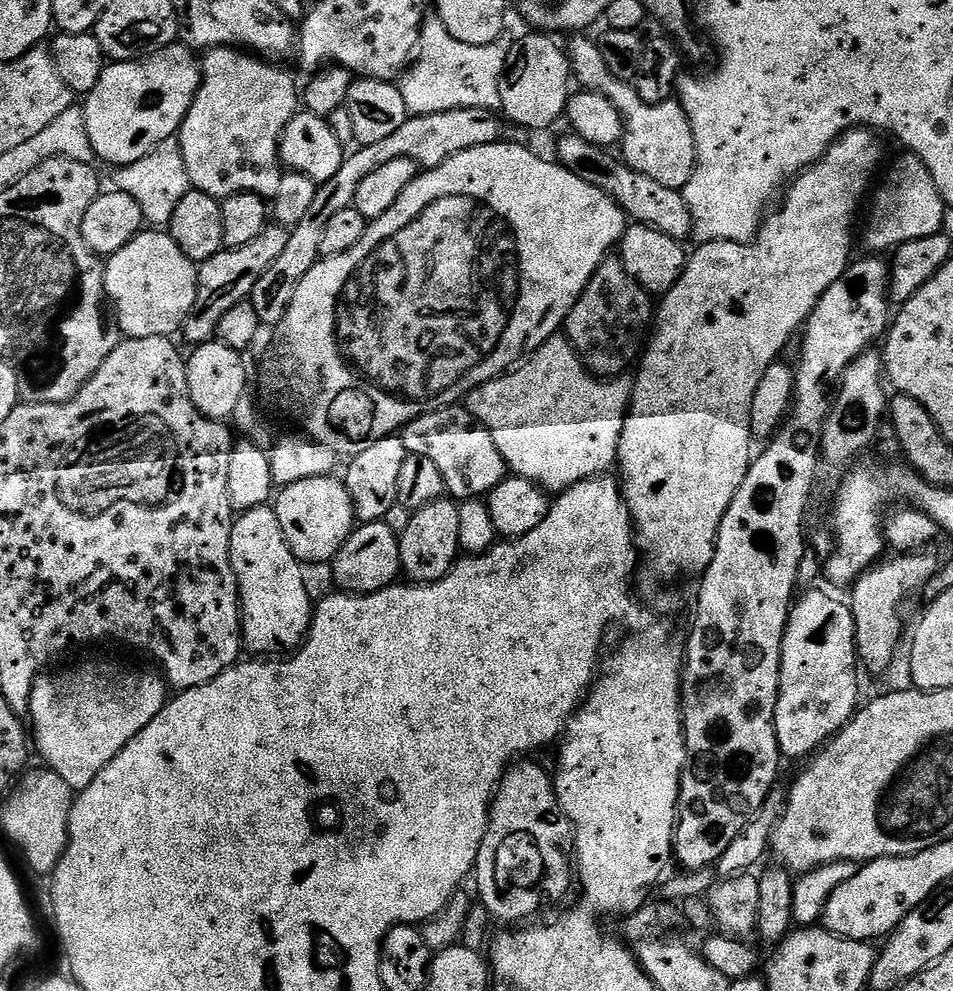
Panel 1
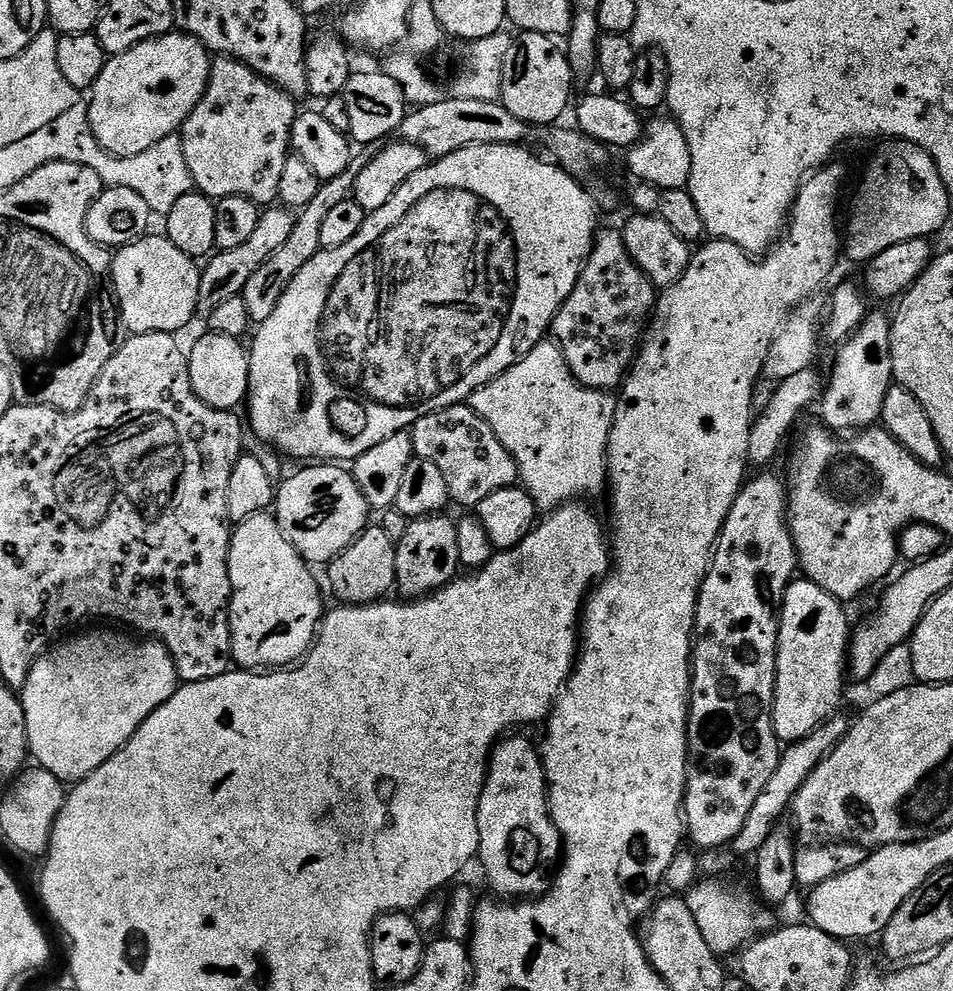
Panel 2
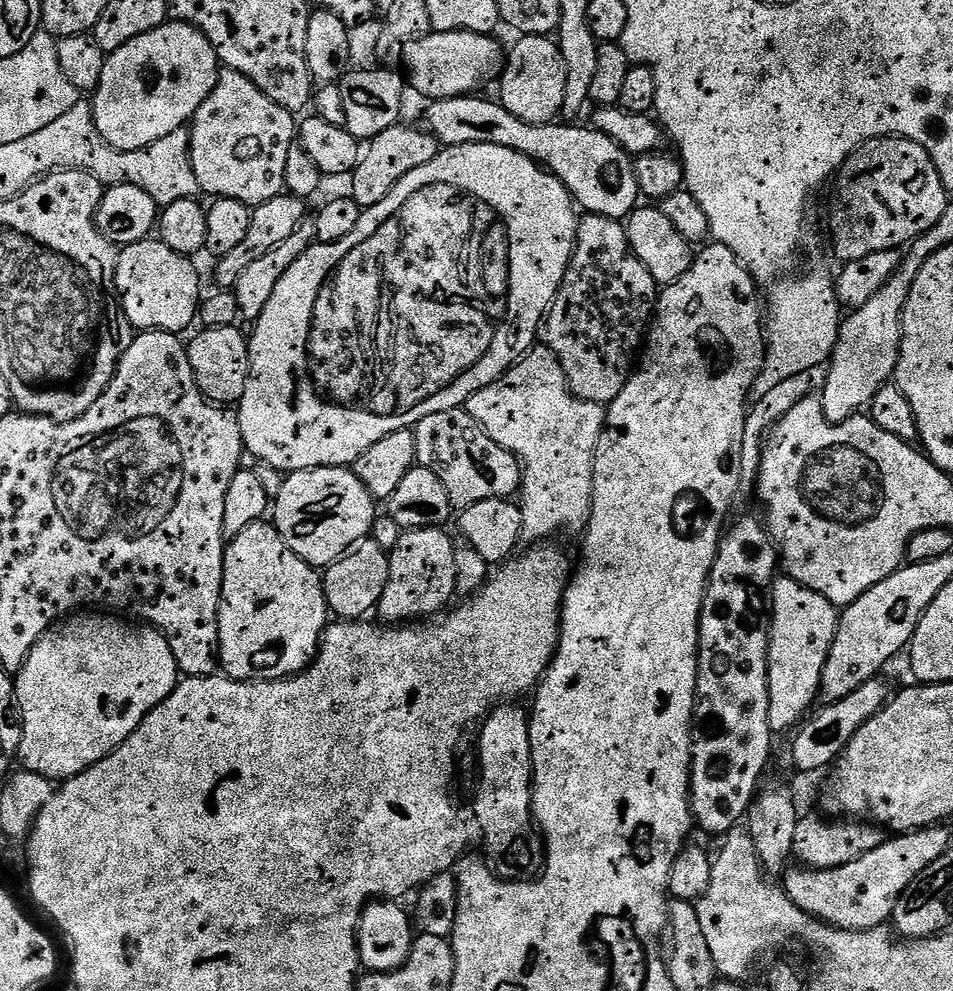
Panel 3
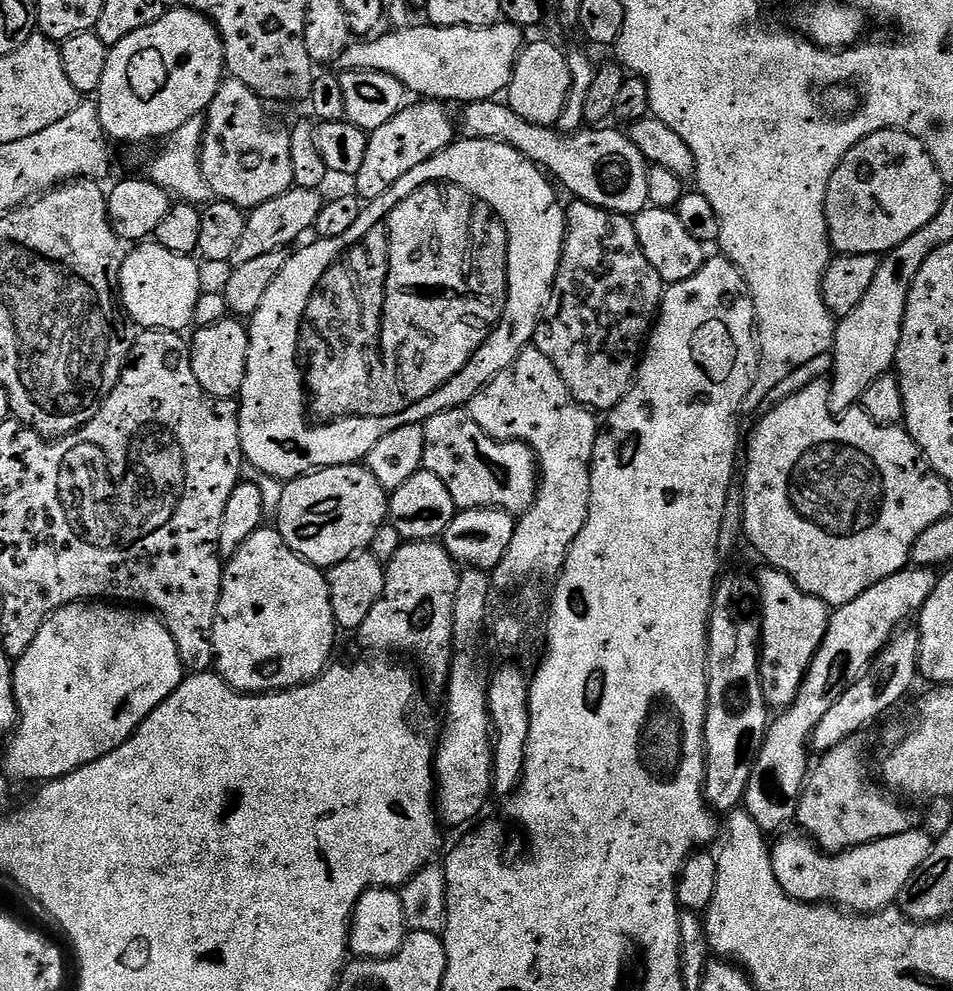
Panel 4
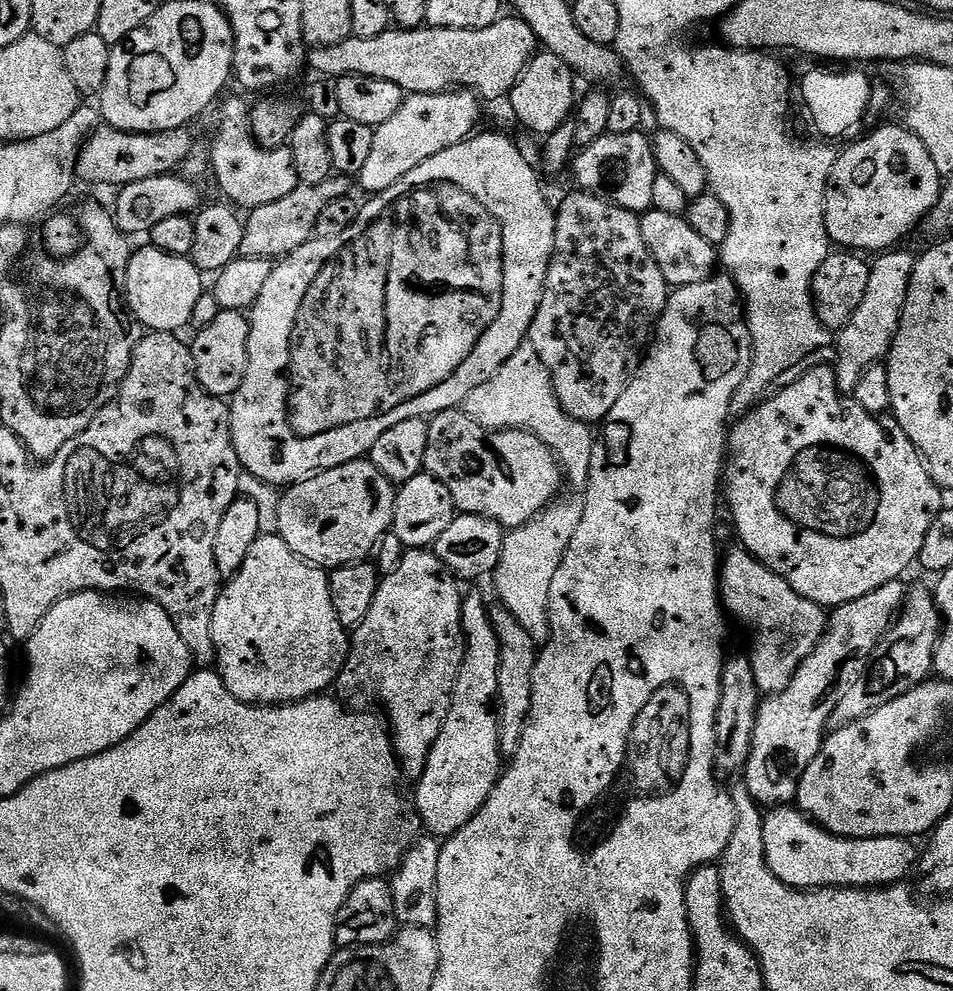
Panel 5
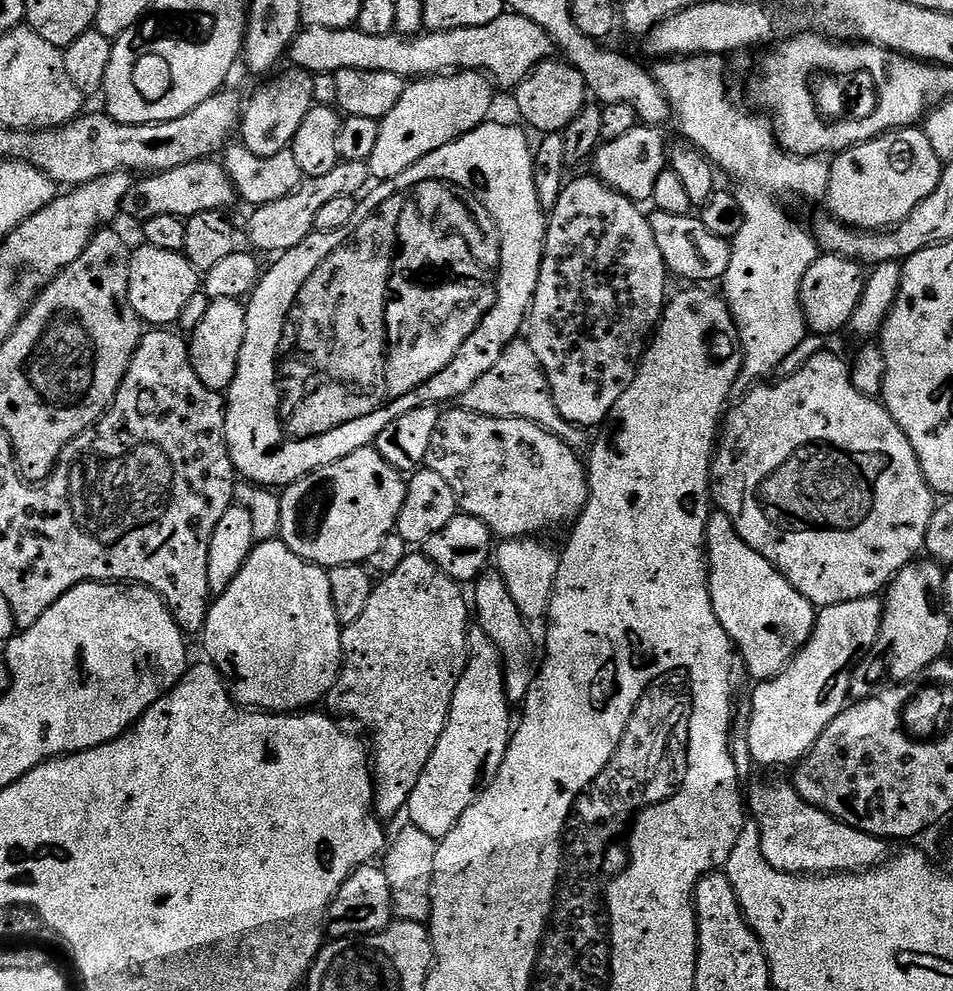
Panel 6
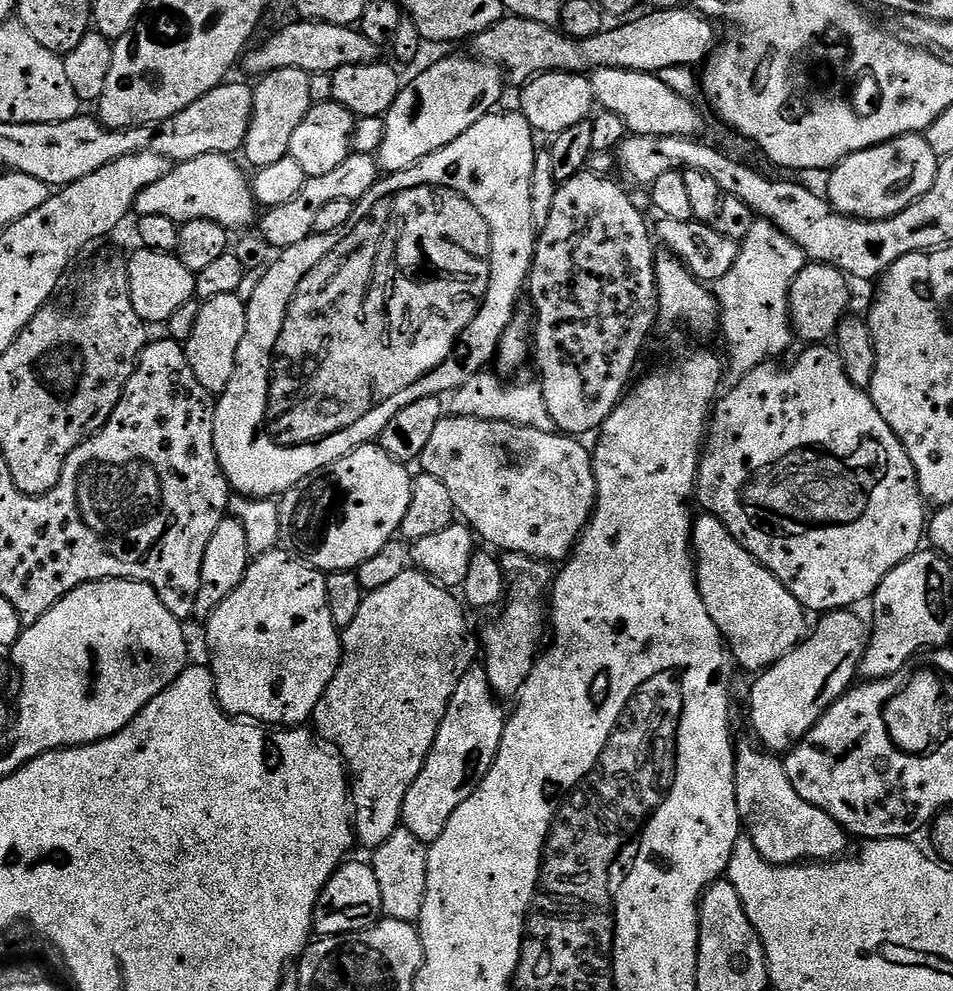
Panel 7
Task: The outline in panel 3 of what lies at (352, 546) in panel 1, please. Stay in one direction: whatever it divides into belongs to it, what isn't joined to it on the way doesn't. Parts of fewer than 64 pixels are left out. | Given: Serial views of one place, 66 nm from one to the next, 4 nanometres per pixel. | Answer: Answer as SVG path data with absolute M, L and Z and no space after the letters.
M365 538L323 569L324 593L328 611L333 617L360 622L379 609L380 599L390 578L389 555L389 549L378 546L376 540Z

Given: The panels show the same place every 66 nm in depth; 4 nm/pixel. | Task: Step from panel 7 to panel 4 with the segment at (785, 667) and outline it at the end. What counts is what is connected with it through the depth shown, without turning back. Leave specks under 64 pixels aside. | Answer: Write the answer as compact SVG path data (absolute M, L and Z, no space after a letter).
M909 566L904 571L870 586L865 592L858 594L858 598L854 598L854 602L846 602L829 615L824 641L808 668L806 678L796 695L796 700L790 707L783 709L777 715L780 716L777 720L775 717L769 723L768 732L762 742L762 750L752 767L748 789L744 791L743 811L748 812L750 818L754 818L754 822L758 822L758 826L765 834L783 833L787 829L784 827L795 821L800 793L804 790L804 782L810 771L808 756L810 757L810 741L814 726L818 726L818 722L822 722L822 717L830 711L830 706L834 706L834 702L838 702L838 698L842 698L842 694L846 694L846 690L850 690L850 686L857 684L867 674L869 668L872 667L873 660L879 656L893 636L897 635L898 629L901 627L899 624L907 616L915 617L919 613L920 609L924 607L924 603L930 598L937 579L937 573L931 568Z

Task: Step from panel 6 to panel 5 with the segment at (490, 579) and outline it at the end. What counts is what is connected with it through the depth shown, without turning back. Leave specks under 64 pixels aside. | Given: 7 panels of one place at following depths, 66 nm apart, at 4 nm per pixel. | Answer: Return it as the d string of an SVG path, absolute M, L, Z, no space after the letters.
M496 606L490 612L492 625L500 643L500 665L498 666L498 715L500 717L500 750L510 758L518 750L528 715L532 709L532 687L534 666L538 645L534 638L522 628L522 622L503 606Z

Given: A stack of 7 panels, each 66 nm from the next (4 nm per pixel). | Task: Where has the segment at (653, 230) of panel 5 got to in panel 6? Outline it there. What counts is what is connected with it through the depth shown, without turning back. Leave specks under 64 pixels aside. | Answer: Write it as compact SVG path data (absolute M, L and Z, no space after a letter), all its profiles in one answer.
M653 211L648 216L650 230L654 230L654 242L658 242L658 250L662 250L662 258L666 262L669 273L673 277L681 276L688 282L719 281L726 274L726 266L730 266L732 257L731 243L718 234L710 234L706 226L695 215L666 214Z

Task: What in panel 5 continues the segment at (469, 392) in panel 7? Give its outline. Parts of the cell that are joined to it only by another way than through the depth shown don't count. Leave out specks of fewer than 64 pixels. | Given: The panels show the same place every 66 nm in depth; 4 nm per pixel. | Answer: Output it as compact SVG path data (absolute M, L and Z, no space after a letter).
M525 342L506 358L506 362L482 386L474 386L470 394L466 394L462 411L474 422L493 430L520 428L524 432L533 432L547 448L556 453L563 475L579 490L587 489L590 462L594 447L594 432L583 420L576 420L566 414L564 407L558 402L554 382L550 370L538 358L538 350Z

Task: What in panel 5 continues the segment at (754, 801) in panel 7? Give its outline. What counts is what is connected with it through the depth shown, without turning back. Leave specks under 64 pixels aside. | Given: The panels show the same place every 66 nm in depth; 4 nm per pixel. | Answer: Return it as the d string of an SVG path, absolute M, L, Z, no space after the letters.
M785 806L764 812L764 857L774 874L786 886L801 890L813 888L886 888L896 886L908 871L918 864L918 848L911 839L903 836L883 836L882 838L862 838L855 840L852 836L835 836L827 832L814 820L808 819L799 807Z

